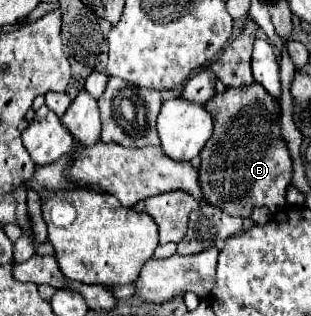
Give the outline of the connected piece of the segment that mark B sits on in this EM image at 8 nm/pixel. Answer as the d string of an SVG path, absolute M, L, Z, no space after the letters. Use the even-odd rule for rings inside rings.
M257 82L227 90L217 98L209 102L215 130L201 152L199 166L199 182L205 200L227 214L241 218L249 218L255 206L265 206L271 212L281 210L285 206L285 192L291 184L293 162L281 138L281 110L277 102Z

